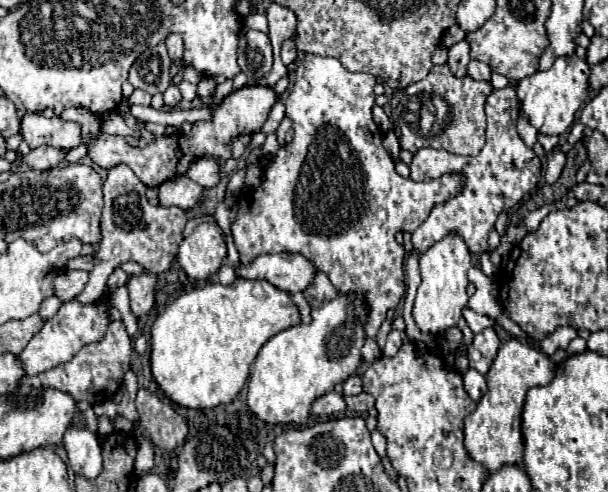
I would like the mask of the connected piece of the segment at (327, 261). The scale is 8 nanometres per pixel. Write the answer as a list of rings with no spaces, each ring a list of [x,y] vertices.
[[[304,54],[302,60],[296,62],[296,70],[294,70],[294,86],[292,90],[288,92],[288,98],[286,98],[286,118],[292,122],[292,128],[294,128],[294,136],[292,136],[292,142],[288,142],[284,148],[280,148],[276,152],[276,156],[272,158],[272,164],[268,164],[266,172],[264,172],[264,180],[258,188],[250,190],[248,192],[248,202],[240,202],[240,208],[238,208],[238,214],[236,214],[236,220],[232,224],[232,234],[234,234],[234,242],[236,242],[236,248],[238,248],[238,254],[240,254],[240,262],[250,262],[252,258],[260,256],[260,254],[274,254],[274,252],[296,252],[296,254],[302,254],[310,264],[314,264],[320,272],[324,272],[330,282],[334,284],[334,288],[338,292],[360,292],[366,296],[366,302],[370,306],[370,314],[368,314],[368,324],[366,324],[366,336],[376,340],[376,334],[380,330],[380,324],[384,322],[386,318],[386,312],[390,308],[396,308],[406,292],[406,284],[404,284],[404,246],[398,244],[394,240],[394,234],[396,232],[404,232],[404,230],[410,230],[414,232],[428,216],[428,212],[432,210],[434,204],[438,202],[444,202],[448,200],[450,196],[454,196],[462,184],[462,180],[458,176],[442,176],[438,180],[432,180],[432,182],[412,182],[410,178],[402,178],[396,170],[394,170],[394,162],[390,158],[390,154],[384,150],[382,146],[382,130],[374,124],[372,120],[372,106],[374,106],[374,86],[376,86],[376,78],[368,72],[350,72],[346,70],[336,58],[326,58],[326,56],[316,56],[316,54]]]

